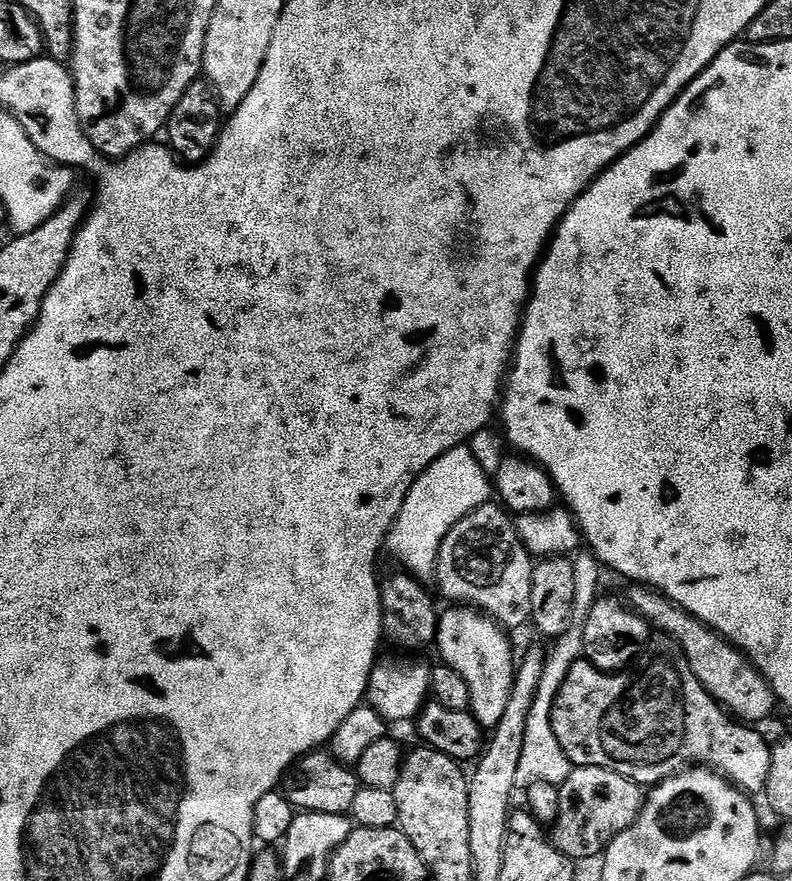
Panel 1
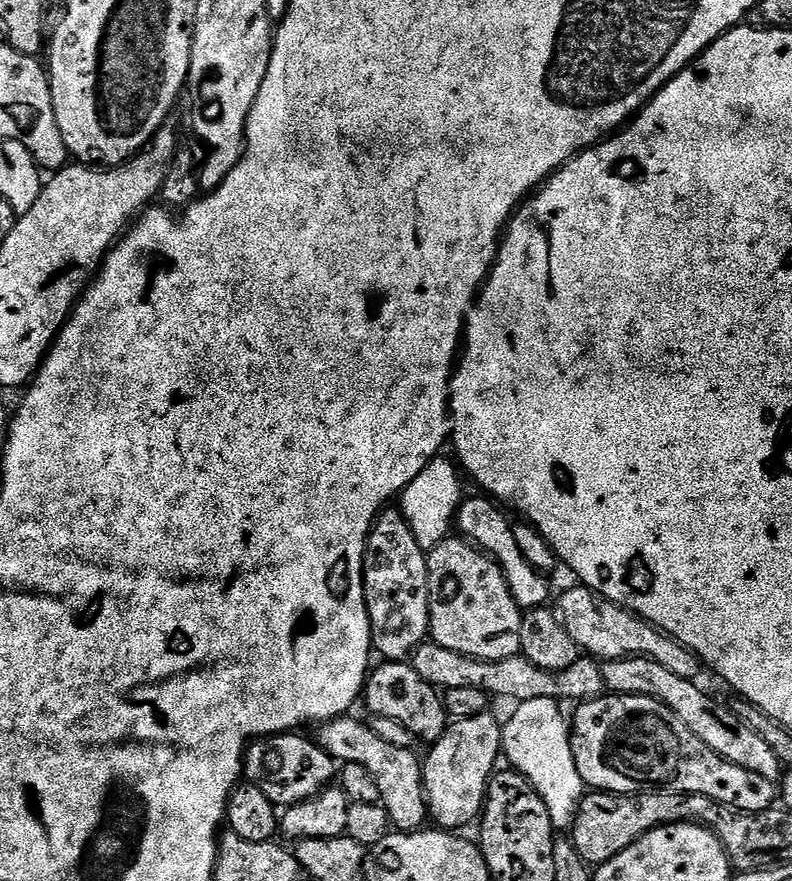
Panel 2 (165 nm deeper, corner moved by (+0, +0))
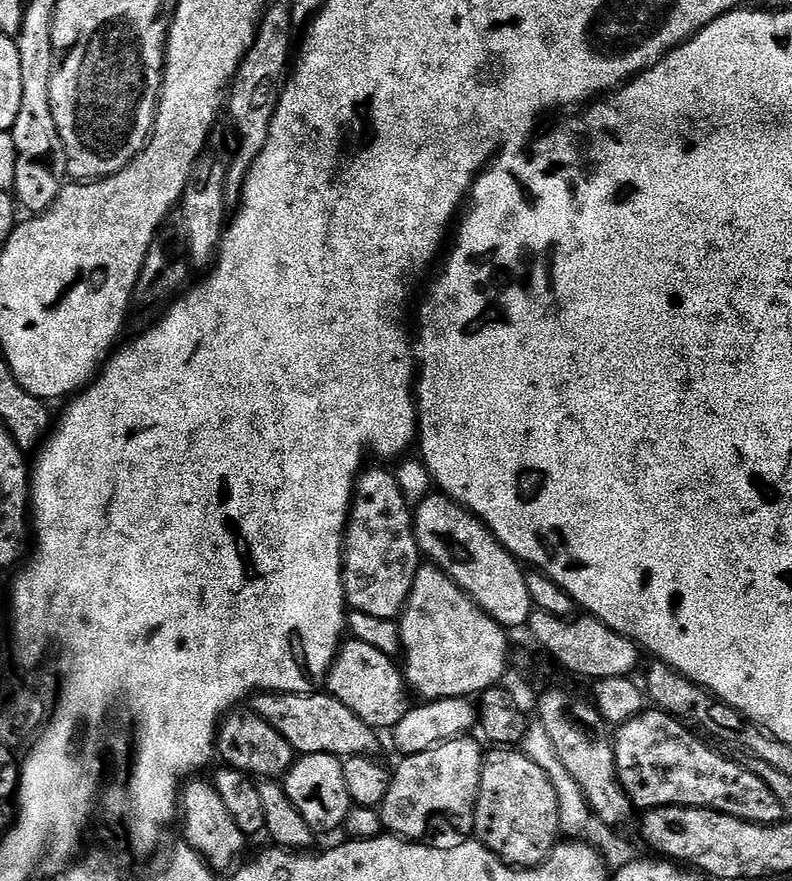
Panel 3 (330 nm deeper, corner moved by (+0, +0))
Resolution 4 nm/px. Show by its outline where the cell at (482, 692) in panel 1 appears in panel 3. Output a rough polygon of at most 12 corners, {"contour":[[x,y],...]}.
{"contour":[[448,740],[399,761],[378,809],[423,841],[435,816],[472,828],[485,754]]}

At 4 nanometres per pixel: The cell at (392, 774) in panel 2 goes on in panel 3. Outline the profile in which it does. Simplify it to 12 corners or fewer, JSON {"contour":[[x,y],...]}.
{"contour":[[327,691],[251,707],[293,753],[372,756],[377,729]]}

